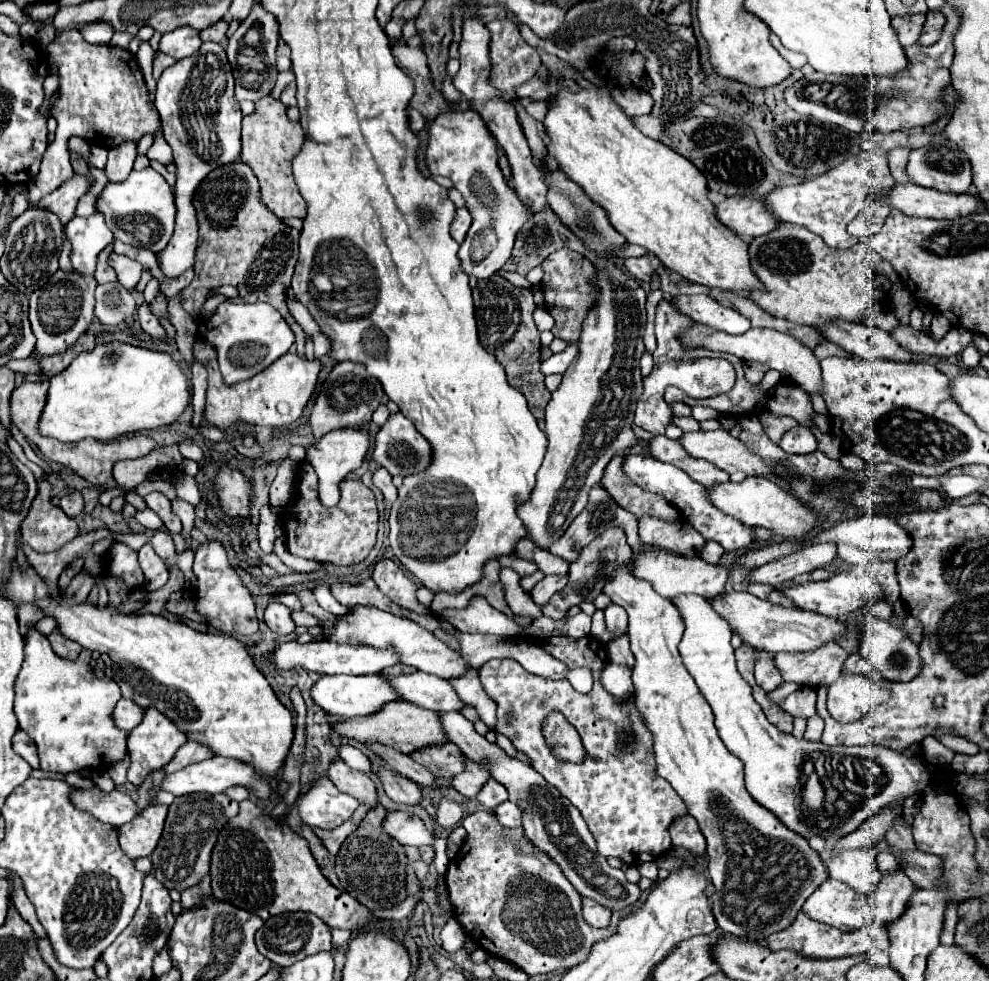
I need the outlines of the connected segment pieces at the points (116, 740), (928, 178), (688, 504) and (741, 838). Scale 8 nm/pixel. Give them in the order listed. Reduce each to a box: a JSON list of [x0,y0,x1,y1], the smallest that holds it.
[[14,625,127,773],[907,139,971,195],[621,455,753,551],[601,563,827,941]]

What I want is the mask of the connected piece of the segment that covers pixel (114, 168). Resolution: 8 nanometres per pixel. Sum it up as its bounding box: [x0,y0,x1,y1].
[105,143,137,183]

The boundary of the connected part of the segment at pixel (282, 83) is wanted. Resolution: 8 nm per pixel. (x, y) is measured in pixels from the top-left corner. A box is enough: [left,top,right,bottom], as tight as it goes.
[271,71,295,99]

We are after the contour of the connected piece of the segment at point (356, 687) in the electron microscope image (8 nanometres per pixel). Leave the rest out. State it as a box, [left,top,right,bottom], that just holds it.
[311,675,397,717]

